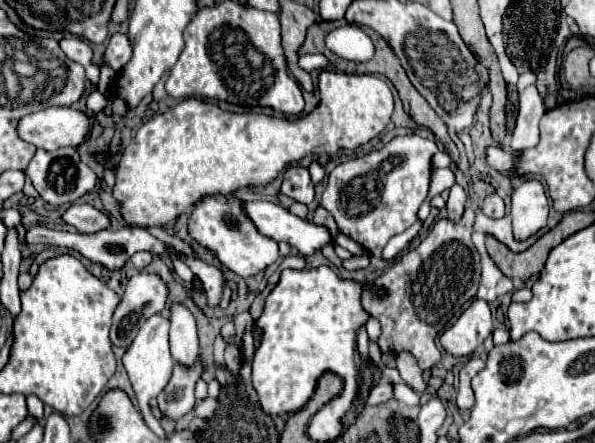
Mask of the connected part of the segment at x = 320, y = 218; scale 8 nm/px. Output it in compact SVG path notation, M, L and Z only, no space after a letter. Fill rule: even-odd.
M316 206L312 220L314 220L316 224L324 224L324 226L328 226L328 228L332 230L332 236L336 236L336 234L338 234L338 228L336 228L336 222L334 222L332 214L330 214L328 210L324 210L322 206Z

